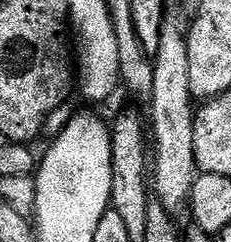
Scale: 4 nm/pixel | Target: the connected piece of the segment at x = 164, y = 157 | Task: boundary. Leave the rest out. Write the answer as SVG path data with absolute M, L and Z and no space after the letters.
M174 17L163 21L161 45L155 50L153 62L153 97L149 104L149 127L153 134L153 191L159 194L156 195L157 202L165 205L167 211L178 213L182 207L184 210L188 206L197 174L193 153L193 125L197 107L189 85L189 49L185 27Z

